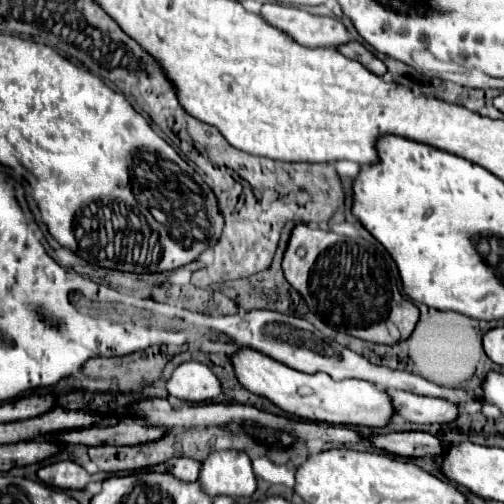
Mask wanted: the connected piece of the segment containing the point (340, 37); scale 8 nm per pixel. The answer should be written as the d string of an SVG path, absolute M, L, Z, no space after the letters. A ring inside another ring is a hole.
M265 4L261 16L309 48L337 48L351 42L349 30L337 18L313 16L301 8L285 4Z

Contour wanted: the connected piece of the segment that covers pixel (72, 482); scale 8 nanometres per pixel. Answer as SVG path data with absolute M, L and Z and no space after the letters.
M55 462L49 466L43 466L37 476L45 484L53 484L55 488L61 490L85 490L89 482L101 482L107 478L107 474L97 472L97 474L87 474L79 464L75 462Z

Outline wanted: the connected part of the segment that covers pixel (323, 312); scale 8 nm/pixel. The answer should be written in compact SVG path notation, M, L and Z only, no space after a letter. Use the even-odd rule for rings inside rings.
M297 224L291 232L291 240L283 258L283 272L287 282L303 296L309 310L337 332L345 332L375 344L397 344L411 336L419 320L419 308L411 300L407 300L401 292L401 278L393 258L377 242L365 238L349 238L349 236L335 234L331 230ZM297 248L305 248L307 254L303 258L295 256Z

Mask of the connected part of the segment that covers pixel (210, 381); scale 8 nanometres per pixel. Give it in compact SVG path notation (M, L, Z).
M191 360L175 368L173 376L167 380L167 390L175 398L199 404L217 398L221 394L221 382L209 366Z

